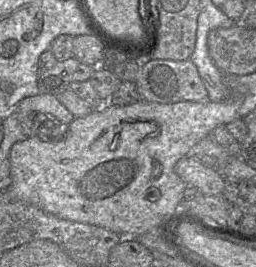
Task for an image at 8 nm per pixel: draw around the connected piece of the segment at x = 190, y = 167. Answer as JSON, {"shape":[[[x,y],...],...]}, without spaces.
{"shape":[[[193,156],[180,159],[174,169],[187,186],[198,188],[203,195],[219,196],[224,189],[225,177]]]}

